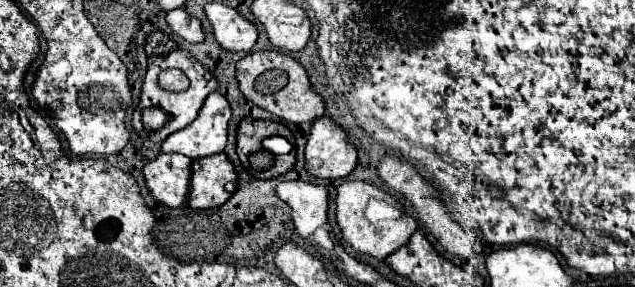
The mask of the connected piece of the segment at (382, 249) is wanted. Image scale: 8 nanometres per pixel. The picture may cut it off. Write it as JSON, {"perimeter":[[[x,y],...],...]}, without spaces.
{"perimeter":[[[343,182],[337,188],[335,196],[337,204],[337,226],[343,234],[343,240],[359,254],[367,254],[375,260],[383,260],[385,256],[393,254],[401,246],[405,246],[411,234],[417,230],[417,222],[406,215],[402,205],[395,197],[381,192],[379,188],[367,182]]]}

